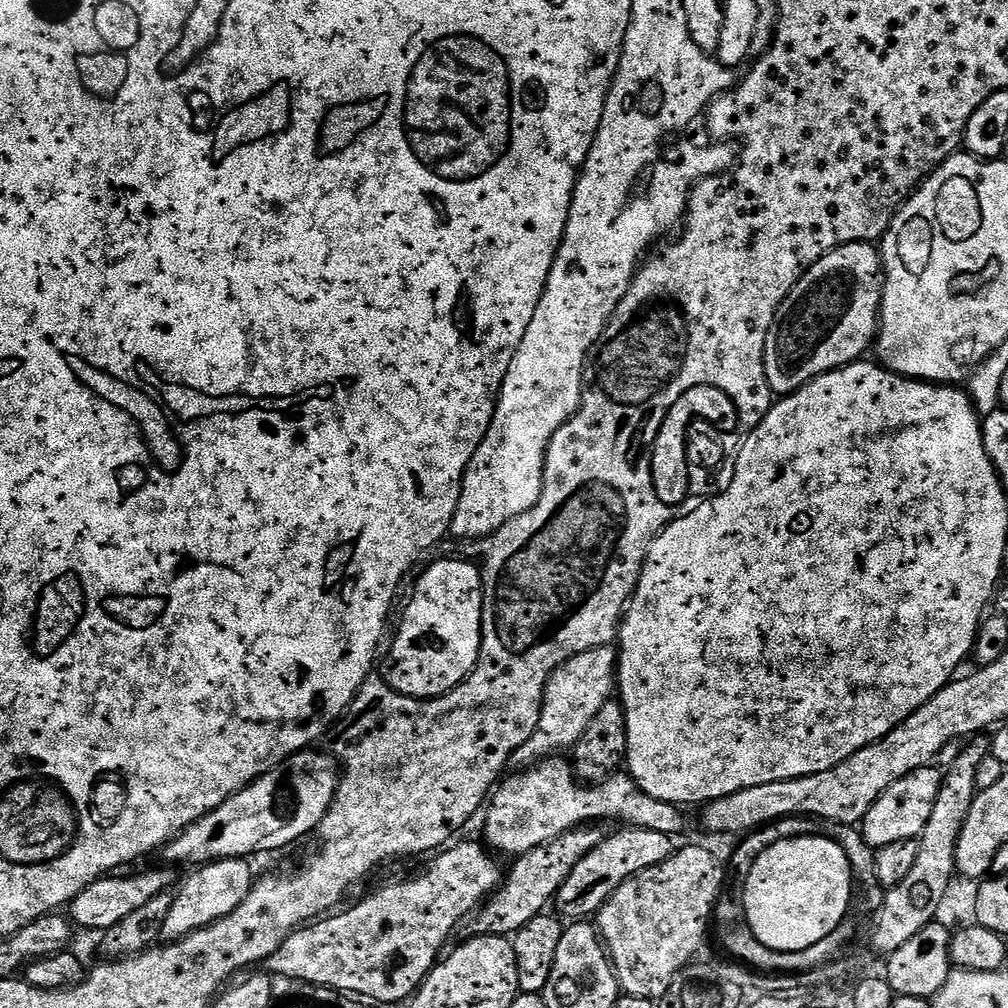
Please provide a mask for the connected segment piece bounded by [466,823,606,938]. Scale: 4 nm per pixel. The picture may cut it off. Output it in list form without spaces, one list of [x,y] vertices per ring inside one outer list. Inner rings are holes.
[[[599,823],[585,824],[578,828],[572,828],[566,834],[546,842],[542,846],[534,846],[526,854],[515,857],[511,861],[512,869],[507,869],[506,875],[501,879],[499,888],[484,901],[482,907],[467,921],[467,935],[473,936],[502,936],[511,938],[515,936],[530,918],[541,915],[544,908],[553,903],[560,887],[566,882],[570,870],[603,842],[606,835]]]

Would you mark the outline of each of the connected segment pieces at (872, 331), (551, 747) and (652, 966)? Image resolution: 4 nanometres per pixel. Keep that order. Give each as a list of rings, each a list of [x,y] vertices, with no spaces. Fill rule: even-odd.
[[[868,242],[836,248],[826,253],[809,272],[805,272],[788,297],[780,303],[770,326],[770,334],[766,334],[764,369],[766,382],[772,387],[773,393],[783,398],[835,368],[857,363],[863,357],[860,355],[873,347],[878,331],[881,291],[882,261],[879,251]]]
[[[615,647],[595,648],[586,650],[574,658],[570,658],[561,668],[552,671],[548,684],[544,688],[544,702],[540,705],[540,721],[534,734],[515,754],[515,763],[528,766],[539,762],[553,754],[560,754],[563,750],[571,749],[572,745],[582,738],[586,726],[604,704],[613,699],[616,682],[616,657]]]
[[[692,844],[690,848],[677,847],[673,851],[670,858],[666,858],[666,862],[662,862],[658,866],[654,866],[645,872],[639,872],[636,876],[632,876],[622,886],[618,886],[618,890],[614,890],[614,894],[601,906],[598,913],[598,933],[601,941],[606,945],[606,952],[612,961],[612,967],[616,973],[616,981],[620,983],[621,989],[627,995],[641,996],[653,1002],[659,1001],[661,996],[666,994],[668,987],[672,985],[672,979],[677,976],[682,969],[687,968],[689,964],[693,963],[696,951],[700,948],[700,943],[704,940],[704,935],[709,935],[710,921],[713,919],[714,911],[712,907],[716,904],[716,899],[720,896],[720,887],[724,884],[724,872],[726,872],[725,865],[718,862],[718,858],[713,858],[706,850],[699,848],[699,845]]]

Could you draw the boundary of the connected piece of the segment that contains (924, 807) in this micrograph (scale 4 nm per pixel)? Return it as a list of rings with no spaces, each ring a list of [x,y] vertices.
[[[935,767],[919,768],[906,778],[894,782],[870,806],[870,810],[865,814],[862,821],[864,828],[864,840],[872,850],[882,846],[890,846],[890,842],[902,842],[903,840],[916,840],[922,834],[926,822],[930,822],[930,810],[934,810],[934,802],[940,793],[941,773],[935,772]]]

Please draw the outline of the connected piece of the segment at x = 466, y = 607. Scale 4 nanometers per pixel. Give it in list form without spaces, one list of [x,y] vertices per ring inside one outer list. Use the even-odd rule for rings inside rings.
[[[438,560],[419,578],[412,596],[402,614],[396,638],[384,660],[384,683],[400,696],[429,700],[444,696],[463,684],[476,668],[481,650],[481,616],[484,609],[484,591],[479,567],[470,560]]]

